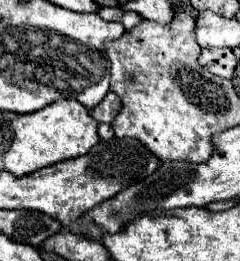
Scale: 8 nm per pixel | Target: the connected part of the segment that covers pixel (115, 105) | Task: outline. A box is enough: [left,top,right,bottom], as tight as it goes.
[92,92,122,122]

